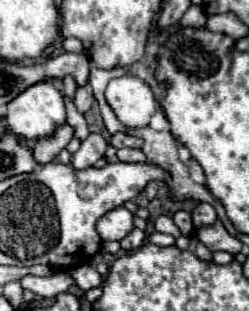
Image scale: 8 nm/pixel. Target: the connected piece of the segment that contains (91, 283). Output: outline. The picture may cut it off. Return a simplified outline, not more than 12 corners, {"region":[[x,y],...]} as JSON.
{"region":[[87,263],[71,267],[77,287],[87,291],[103,281]]}

